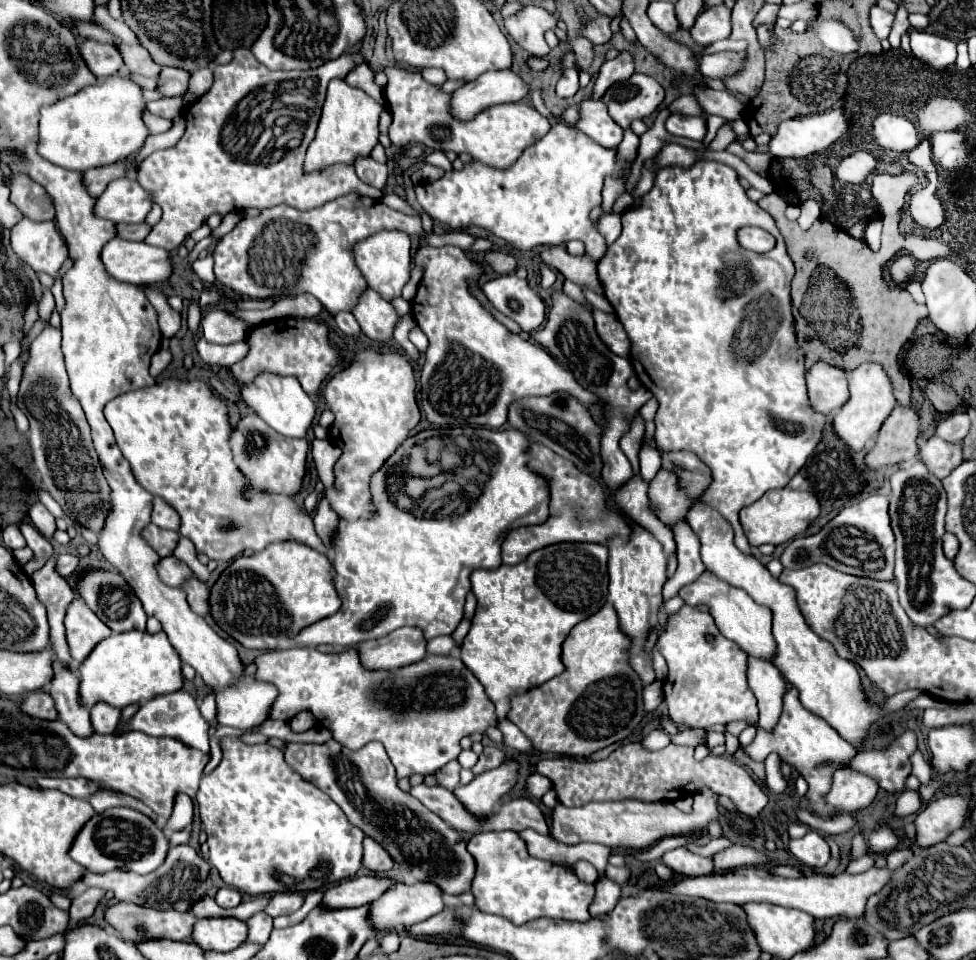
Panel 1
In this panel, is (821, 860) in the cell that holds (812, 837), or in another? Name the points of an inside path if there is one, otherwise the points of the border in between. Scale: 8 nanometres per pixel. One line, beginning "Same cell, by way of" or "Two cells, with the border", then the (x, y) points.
Same cell, by way of (823, 855)

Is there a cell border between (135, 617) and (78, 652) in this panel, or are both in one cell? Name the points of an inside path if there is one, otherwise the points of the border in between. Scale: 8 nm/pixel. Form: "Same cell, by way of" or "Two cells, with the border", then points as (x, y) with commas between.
Two cells, with the border (78, 595), (82, 597), (86, 605), (100, 618), (100, 621), (103, 621), (113, 631), (113, 634)

